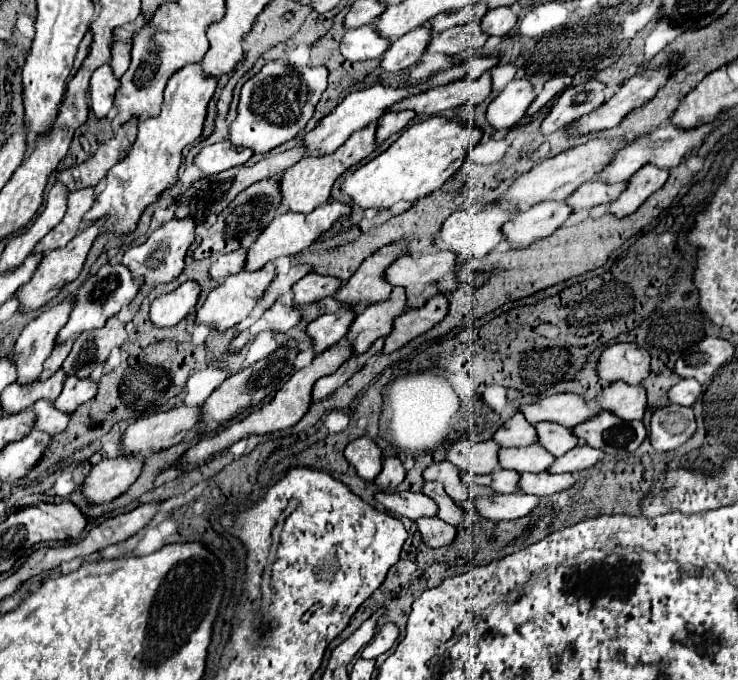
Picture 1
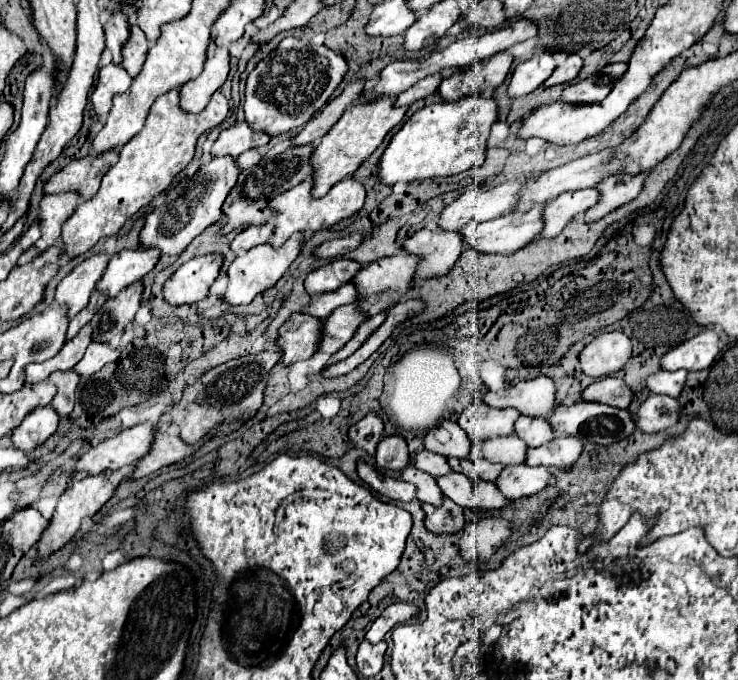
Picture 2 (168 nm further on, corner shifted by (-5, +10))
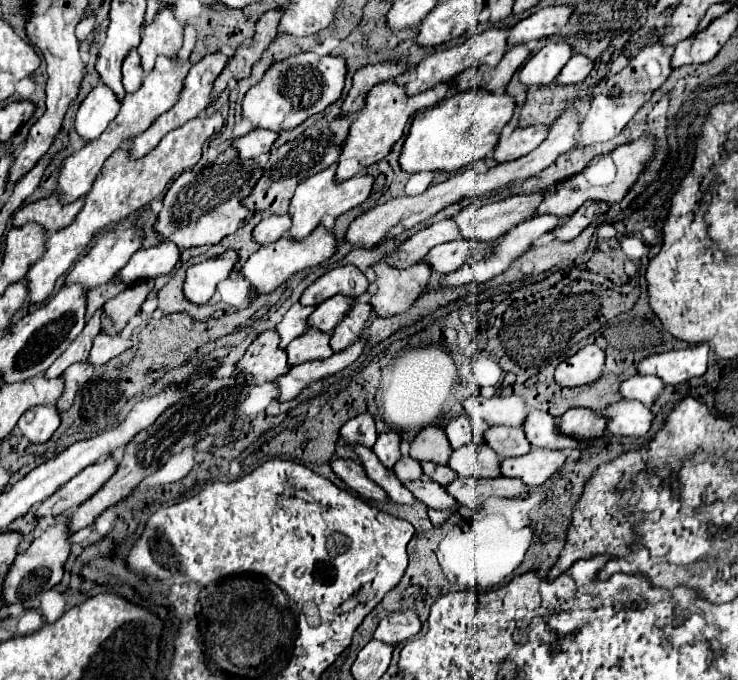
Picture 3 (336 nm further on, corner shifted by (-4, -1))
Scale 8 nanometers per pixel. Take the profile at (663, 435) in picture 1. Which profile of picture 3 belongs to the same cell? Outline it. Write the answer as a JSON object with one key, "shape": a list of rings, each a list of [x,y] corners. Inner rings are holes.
{"shape":[[[620,400],[602,410],[608,416],[608,430],[618,436],[644,436],[654,420],[654,414],[636,400]]]}

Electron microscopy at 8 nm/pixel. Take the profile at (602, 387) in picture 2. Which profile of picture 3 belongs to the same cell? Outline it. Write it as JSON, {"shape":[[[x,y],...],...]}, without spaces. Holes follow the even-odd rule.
{"shape":[[[578,406],[578,408],[570,408],[566,414],[560,416],[560,430],[578,440],[592,440],[604,434],[606,422],[608,418],[602,416],[598,410]]]}

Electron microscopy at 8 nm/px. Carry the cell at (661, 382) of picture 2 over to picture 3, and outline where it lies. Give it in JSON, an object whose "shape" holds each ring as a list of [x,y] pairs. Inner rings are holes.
{"shape":[[[634,376],[622,382],[620,394],[630,400],[642,402],[646,408],[652,408],[656,398],[664,392],[666,384],[656,376]]]}

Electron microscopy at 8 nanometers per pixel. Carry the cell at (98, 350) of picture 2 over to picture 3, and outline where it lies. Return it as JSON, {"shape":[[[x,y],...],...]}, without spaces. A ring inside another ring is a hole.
{"shape":[[[98,334],[94,340],[94,346],[90,350],[90,358],[88,362],[92,366],[102,366],[108,360],[112,360],[114,356],[122,354],[124,350],[128,350],[132,346],[130,340],[124,340],[120,336],[106,336],[106,334]]]}

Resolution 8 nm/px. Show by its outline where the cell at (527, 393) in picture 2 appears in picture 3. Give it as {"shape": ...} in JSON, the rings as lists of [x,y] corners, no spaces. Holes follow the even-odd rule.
{"shape":[[[470,396],[464,400],[464,408],[470,418],[484,418],[502,426],[522,426],[528,416],[528,406],[522,396]]]}

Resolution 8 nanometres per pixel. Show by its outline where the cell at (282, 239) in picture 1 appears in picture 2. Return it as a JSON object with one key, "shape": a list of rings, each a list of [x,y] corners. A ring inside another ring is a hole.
{"shape":[[[347,177],[347,179],[339,181],[335,187],[331,187],[331,191],[325,197],[319,197],[319,199],[315,199],[311,195],[313,183],[315,183],[313,179],[307,179],[299,185],[295,185],[293,189],[289,189],[285,193],[279,193],[277,197],[271,199],[269,207],[277,211],[277,215],[275,215],[275,233],[273,233],[273,241],[271,241],[273,247],[281,247],[297,231],[301,231],[305,235],[313,235],[319,229],[333,227],[337,221],[355,215],[363,207],[365,187],[353,177]]]}

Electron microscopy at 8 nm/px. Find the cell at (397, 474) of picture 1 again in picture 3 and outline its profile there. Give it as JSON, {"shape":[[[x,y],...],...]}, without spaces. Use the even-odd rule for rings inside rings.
{"shape":[[[386,432],[386,434],[380,434],[378,440],[376,440],[376,444],[372,446],[372,452],[378,456],[378,460],[388,470],[392,470],[394,464],[396,464],[396,460],[400,460],[400,456],[402,456],[400,454],[400,442],[402,442],[400,434]]]}

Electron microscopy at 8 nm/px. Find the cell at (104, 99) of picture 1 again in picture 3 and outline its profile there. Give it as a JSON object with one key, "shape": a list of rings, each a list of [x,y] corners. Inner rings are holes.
{"shape":[[[98,84],[92,88],[92,92],[82,100],[78,114],[76,114],[76,130],[80,132],[82,138],[86,140],[96,140],[108,124],[118,116],[120,112],[120,100],[116,100],[114,92]]]}

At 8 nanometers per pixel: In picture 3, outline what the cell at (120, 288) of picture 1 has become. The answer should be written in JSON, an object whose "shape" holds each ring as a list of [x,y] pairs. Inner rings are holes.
{"shape":[[[162,242],[152,248],[140,248],[136,254],[132,254],[130,262],[114,276],[114,280],[130,286],[140,280],[158,278],[174,268],[178,256],[180,250],[172,242]]]}

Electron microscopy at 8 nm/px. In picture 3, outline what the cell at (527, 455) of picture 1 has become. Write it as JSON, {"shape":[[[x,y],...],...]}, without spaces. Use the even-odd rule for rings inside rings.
{"shape":[[[468,444],[464,448],[456,448],[450,456],[448,466],[458,472],[460,476],[472,478],[498,478],[502,458],[492,452],[486,444]]]}

